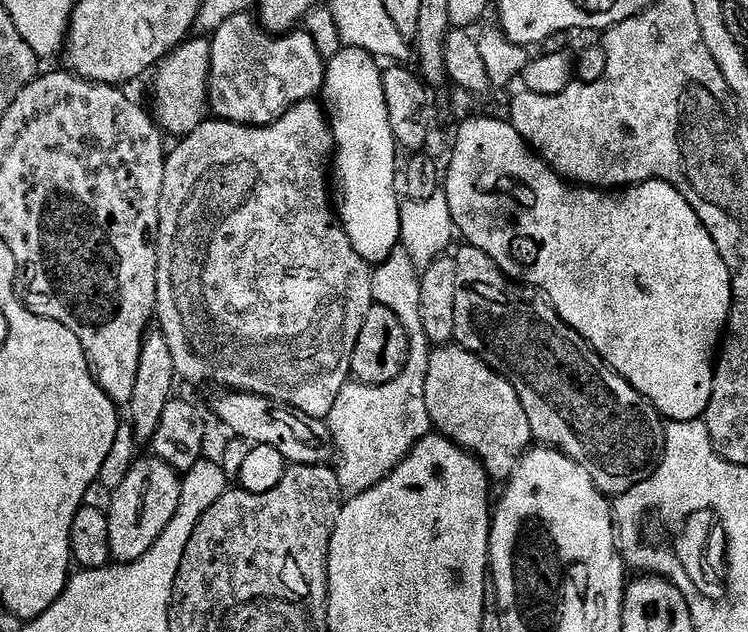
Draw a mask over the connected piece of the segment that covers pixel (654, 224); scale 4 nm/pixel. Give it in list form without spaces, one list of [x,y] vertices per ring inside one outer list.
[[[473,114],[463,121],[456,132],[456,145],[452,148],[452,161],[446,164],[446,179],[442,190],[450,202],[450,214],[456,224],[456,232],[464,235],[469,245],[486,253],[505,276],[513,282],[519,282],[536,289],[543,294],[553,310],[587,344],[594,349],[609,368],[613,368],[638,394],[642,394],[658,409],[665,421],[699,420],[708,409],[712,383],[714,382],[714,361],[722,344],[722,337],[728,327],[728,318],[732,315],[732,279],[730,270],[714,246],[714,238],[702,226],[692,204],[672,184],[664,180],[647,180],[641,184],[625,187],[623,190],[597,190],[591,186],[569,186],[557,176],[514,130],[507,119],[495,120],[492,116]]]

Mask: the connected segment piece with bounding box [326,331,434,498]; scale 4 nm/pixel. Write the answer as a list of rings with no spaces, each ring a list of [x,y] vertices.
[[[421,331],[417,338],[409,339],[409,347],[404,369],[390,382],[346,383],[338,398],[334,398],[334,406],[330,406],[326,423],[338,457],[334,464],[338,486],[345,497],[351,498],[378,486],[378,482],[403,462],[416,443],[433,431],[432,419],[426,410],[426,370],[434,348]]]

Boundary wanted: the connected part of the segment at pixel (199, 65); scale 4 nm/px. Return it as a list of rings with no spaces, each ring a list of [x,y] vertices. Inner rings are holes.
[[[207,37],[190,38],[167,54],[154,72],[154,110],[157,125],[169,136],[183,138],[197,129],[208,114],[208,79],[212,69],[212,48]]]

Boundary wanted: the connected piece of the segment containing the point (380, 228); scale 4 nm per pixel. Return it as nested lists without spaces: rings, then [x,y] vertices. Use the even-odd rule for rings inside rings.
[[[341,47],[339,51],[327,61],[322,89],[322,107],[332,125],[334,208],[354,250],[369,266],[375,266],[390,258],[400,244],[398,145],[390,130],[386,90],[382,90],[384,73],[377,57],[357,48]]]

